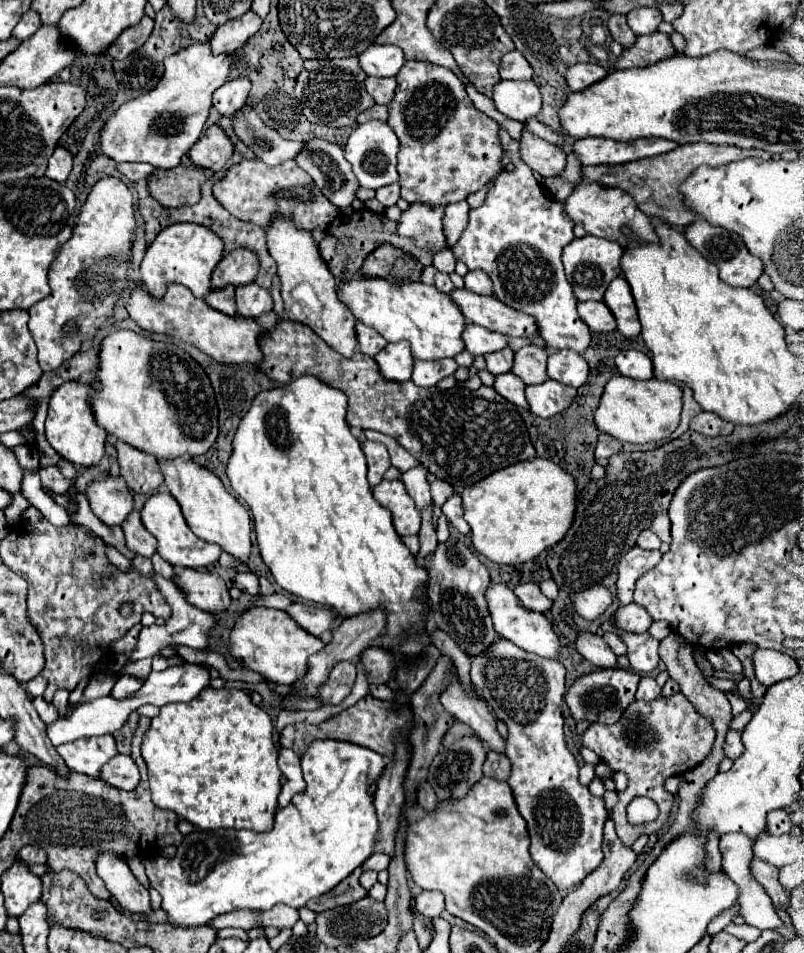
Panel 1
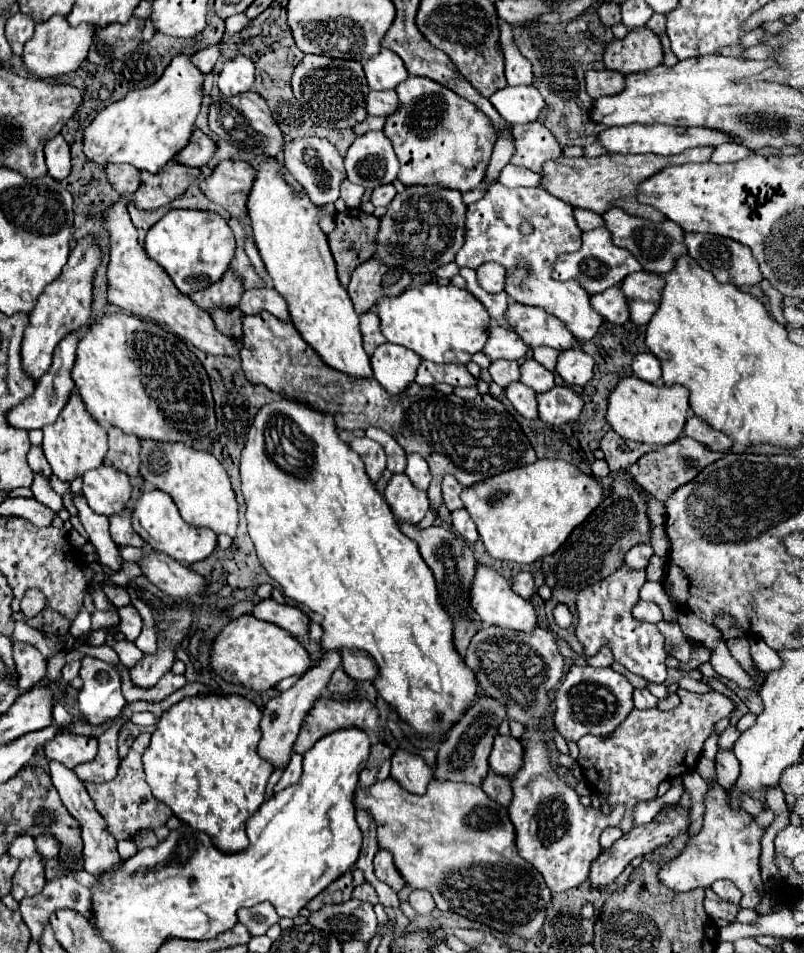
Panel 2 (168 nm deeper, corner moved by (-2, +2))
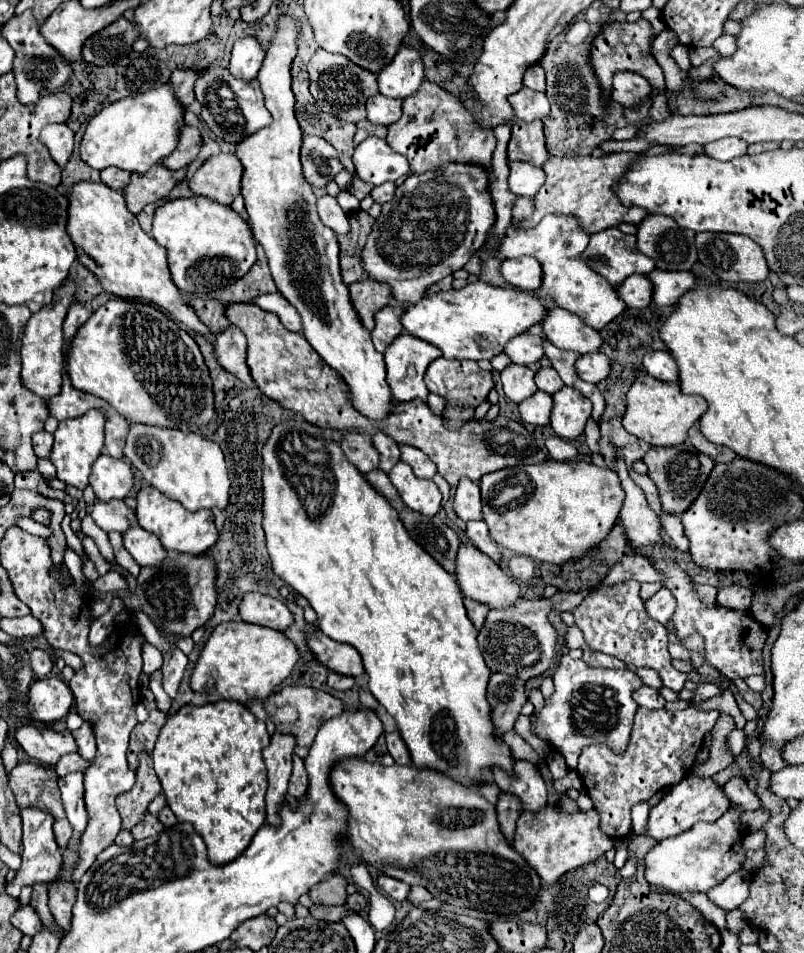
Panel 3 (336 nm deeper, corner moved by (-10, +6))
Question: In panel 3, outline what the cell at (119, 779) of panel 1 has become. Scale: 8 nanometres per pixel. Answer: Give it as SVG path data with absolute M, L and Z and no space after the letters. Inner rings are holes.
M71 752L69 756L61 756L61 760L55 764L55 772L57 772L59 776L65 776L65 774L75 772L75 770L85 772L89 766L91 766L91 762L85 762L85 760L81 760L79 754Z

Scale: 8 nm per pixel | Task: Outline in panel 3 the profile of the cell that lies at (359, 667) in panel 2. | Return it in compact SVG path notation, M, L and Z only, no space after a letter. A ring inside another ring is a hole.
M315 628L307 636L307 646L309 646L309 652L317 658L317 662L333 672L339 672L345 676L361 676L365 672L361 656L355 648L351 648L349 644L331 640L319 628Z

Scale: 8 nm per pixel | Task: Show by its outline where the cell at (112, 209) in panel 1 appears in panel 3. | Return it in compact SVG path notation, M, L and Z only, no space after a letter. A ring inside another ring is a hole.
M69 278L53 296L53 302L45 308L41 308L37 314L33 314L23 332L21 340L21 380L23 386L49 402L53 396L61 392L61 376L63 376L63 320L67 316L67 310L71 302L75 300L75 284Z

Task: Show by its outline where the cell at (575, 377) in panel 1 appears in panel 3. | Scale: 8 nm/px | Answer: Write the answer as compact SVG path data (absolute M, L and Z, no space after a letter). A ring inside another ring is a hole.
M593 352L593 354L581 356L575 366L577 366L577 374L581 380L599 384L609 376L611 360L607 356L603 356L601 352Z

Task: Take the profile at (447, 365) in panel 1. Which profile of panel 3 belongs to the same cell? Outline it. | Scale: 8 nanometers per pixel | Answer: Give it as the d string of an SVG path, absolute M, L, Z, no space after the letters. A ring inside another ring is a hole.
M443 356L433 360L425 372L425 384L431 394L445 398L445 404L457 404L461 408L477 408L481 402L487 400L493 384L489 372L481 370L473 360L445 360Z

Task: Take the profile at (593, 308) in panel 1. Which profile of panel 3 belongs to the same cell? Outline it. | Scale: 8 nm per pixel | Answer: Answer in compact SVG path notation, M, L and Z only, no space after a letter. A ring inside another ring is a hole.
M629 276L629 280L625 280L617 292L629 308L645 308L653 300L653 284L649 276Z

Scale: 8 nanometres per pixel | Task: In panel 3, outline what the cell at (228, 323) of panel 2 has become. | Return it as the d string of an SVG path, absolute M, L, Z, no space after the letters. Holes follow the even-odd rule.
M229 326L225 332L217 334L213 342L215 358L217 362L233 376L237 376L247 388L253 388L253 378L249 376L249 368L245 362L245 350L247 350L247 340L245 336L235 328Z

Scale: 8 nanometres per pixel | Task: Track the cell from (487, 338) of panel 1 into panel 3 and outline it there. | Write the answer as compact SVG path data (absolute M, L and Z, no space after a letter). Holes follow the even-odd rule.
M533 334L515 336L505 346L505 354L513 360L513 364L521 364L521 366L529 366L533 362L539 362L545 356L543 338L533 336Z

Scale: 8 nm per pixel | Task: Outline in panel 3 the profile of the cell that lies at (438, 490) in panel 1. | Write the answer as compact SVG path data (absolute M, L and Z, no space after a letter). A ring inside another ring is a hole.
M461 478L459 486L457 486L457 492L455 492L455 498L453 498L453 508L455 508L455 514L463 522L481 520L483 512L481 512L479 484L475 484L475 482L467 480L467 478Z

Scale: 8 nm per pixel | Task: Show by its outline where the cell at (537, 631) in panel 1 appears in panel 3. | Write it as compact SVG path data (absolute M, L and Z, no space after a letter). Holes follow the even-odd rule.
M463 542L457 552L455 578L467 598L489 604L491 608L505 608L521 598L519 586L469 542Z

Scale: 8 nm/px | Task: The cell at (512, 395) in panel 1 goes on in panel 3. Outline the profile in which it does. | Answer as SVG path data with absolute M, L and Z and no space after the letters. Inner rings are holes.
M537 390L535 396L531 396L529 400L519 404L519 414L521 414L523 422L529 422L533 426L547 426L551 408L553 408L551 394Z

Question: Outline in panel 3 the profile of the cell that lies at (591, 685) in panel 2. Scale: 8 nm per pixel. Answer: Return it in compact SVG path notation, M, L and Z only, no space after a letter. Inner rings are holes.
M561 656L553 682L553 694L545 698L545 706L539 710L539 714L533 714L535 720L531 720L531 732L549 742L565 758L569 770L577 768L581 750L591 744L605 744L621 756L629 744L633 716L637 712L637 704L631 694L643 686L637 672L593 668L583 660Z

